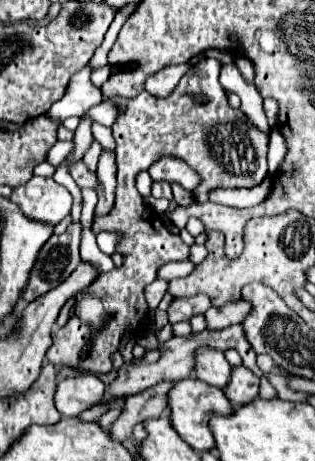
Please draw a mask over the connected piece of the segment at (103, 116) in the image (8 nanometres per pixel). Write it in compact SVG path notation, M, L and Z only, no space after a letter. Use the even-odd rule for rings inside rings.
M103 100L103 102L97 104L95 108L91 108L91 110L87 112L87 116L93 118L95 122L103 124L103 126L113 126L113 122L115 122L117 116L119 116L119 108L115 106L113 100Z

